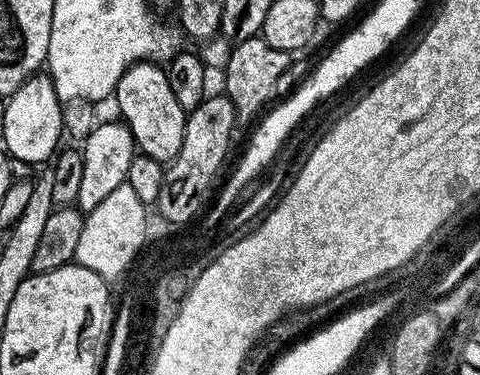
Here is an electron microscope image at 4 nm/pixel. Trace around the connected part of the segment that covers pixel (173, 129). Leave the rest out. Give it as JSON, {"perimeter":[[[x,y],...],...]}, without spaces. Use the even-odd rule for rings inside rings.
{"perimeter":[[[141,62],[134,64],[122,74],[114,93],[114,101],[120,107],[123,123],[132,131],[132,139],[143,155],[154,158],[162,165],[175,160],[178,150],[182,150],[186,113],[178,106],[170,91],[168,73],[159,63]]]}

